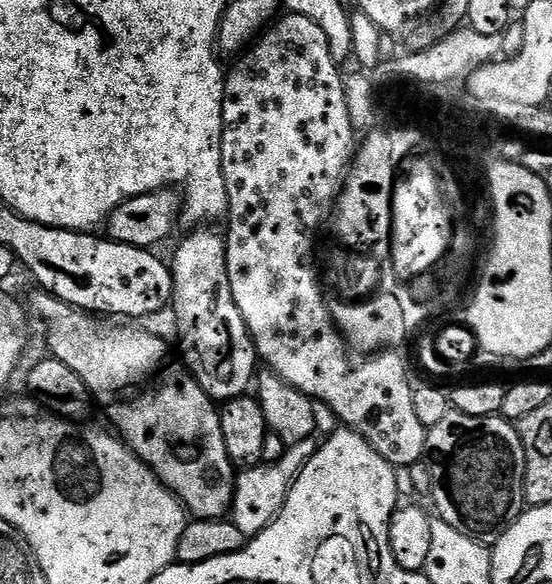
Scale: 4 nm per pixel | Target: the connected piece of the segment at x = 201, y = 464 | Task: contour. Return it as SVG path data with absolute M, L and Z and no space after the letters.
M34 290L28 306L37 310L45 322L48 354L63 361L67 369L75 369L83 377L83 385L92 393L96 406L105 410L113 422L112 430L123 440L133 454L139 456L155 473L167 490L181 500L193 519L224 519L233 510L235 494L235 464L229 460L227 445L223 445L221 412L218 404L209 398L193 376L180 362L169 363L169 347L157 335L144 331L141 325L116 327L116 322L94 317L90 312L59 301L46 291Z

